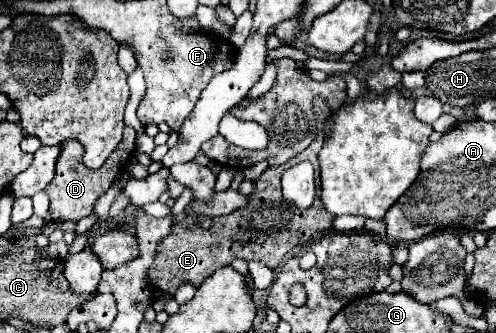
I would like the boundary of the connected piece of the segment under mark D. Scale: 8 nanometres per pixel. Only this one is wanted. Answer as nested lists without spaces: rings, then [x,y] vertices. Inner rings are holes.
[[[126,126],[124,128],[124,140],[110,154],[110,158],[98,170],[90,170],[90,168],[82,166],[84,146],[78,140],[64,140],[60,158],[56,162],[56,176],[48,184],[52,216],[54,218],[64,218],[64,220],[80,220],[80,218],[92,214],[94,212],[94,202],[110,188],[110,184],[116,180],[116,176],[130,166],[134,152],[136,152],[136,132],[134,132],[134,128]]]

